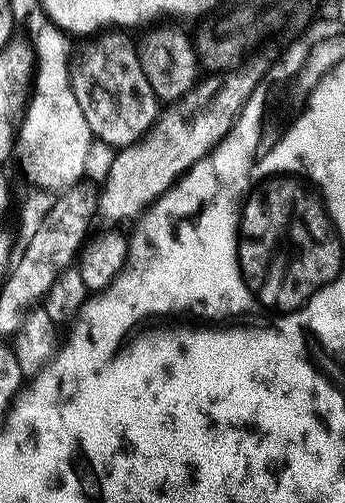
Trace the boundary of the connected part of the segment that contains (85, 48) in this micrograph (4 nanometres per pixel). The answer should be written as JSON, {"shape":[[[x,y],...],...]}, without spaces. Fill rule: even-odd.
{"shape":[[[108,28],[85,37],[70,58],[74,96],[86,116],[92,137],[99,141],[101,138],[113,148],[123,148],[138,141],[156,123],[158,113],[158,99],[142,72],[137,43],[124,34],[127,33]]]}

